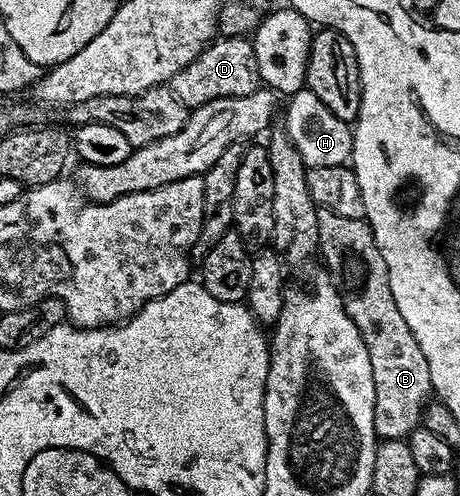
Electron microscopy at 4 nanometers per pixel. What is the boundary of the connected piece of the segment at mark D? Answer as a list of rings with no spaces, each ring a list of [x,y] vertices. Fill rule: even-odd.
[[[221,35],[204,48],[202,54],[190,62],[190,66],[182,66],[182,70],[174,74],[170,87],[190,110],[218,98],[242,98],[242,94],[254,94],[254,90],[262,85],[258,74],[258,58],[254,58],[251,39],[247,35]]]

